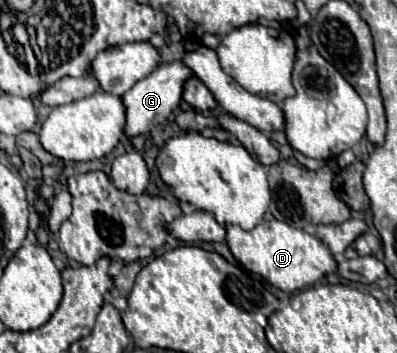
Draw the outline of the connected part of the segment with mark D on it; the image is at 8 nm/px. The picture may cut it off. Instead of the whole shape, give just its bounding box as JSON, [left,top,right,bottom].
[226,219,336,293]

